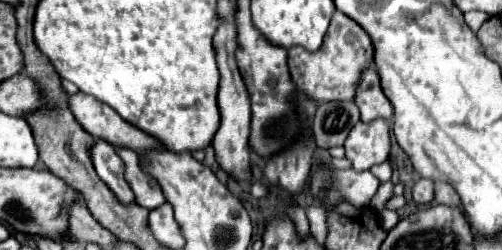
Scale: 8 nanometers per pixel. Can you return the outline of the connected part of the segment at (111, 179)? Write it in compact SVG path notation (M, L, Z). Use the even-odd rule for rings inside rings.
M96 140L90 150L92 164L98 172L98 176L108 184L108 188L118 196L118 200L134 202L132 190L124 178L124 162L116 152L116 146L108 144L106 140Z

